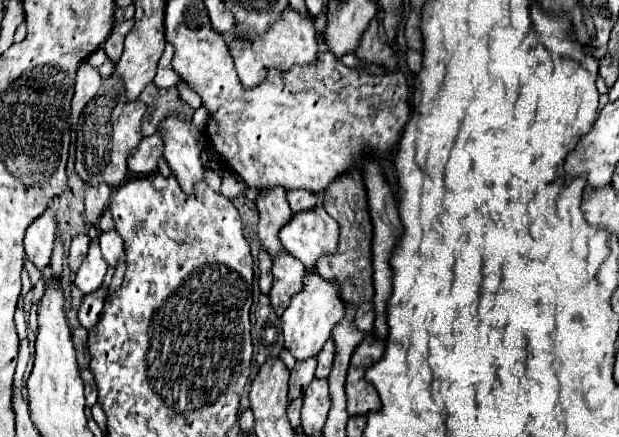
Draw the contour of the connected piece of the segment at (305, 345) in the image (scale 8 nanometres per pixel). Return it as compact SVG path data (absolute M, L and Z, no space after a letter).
M310 271L306 273L306 285L304 291L300 291L296 297L292 297L288 309L282 313L282 337L284 347L294 355L296 361L306 361L310 357L316 357L324 343L328 341L332 327L344 317L344 303L340 299L340 293L336 293L336 285L322 279L318 273Z

